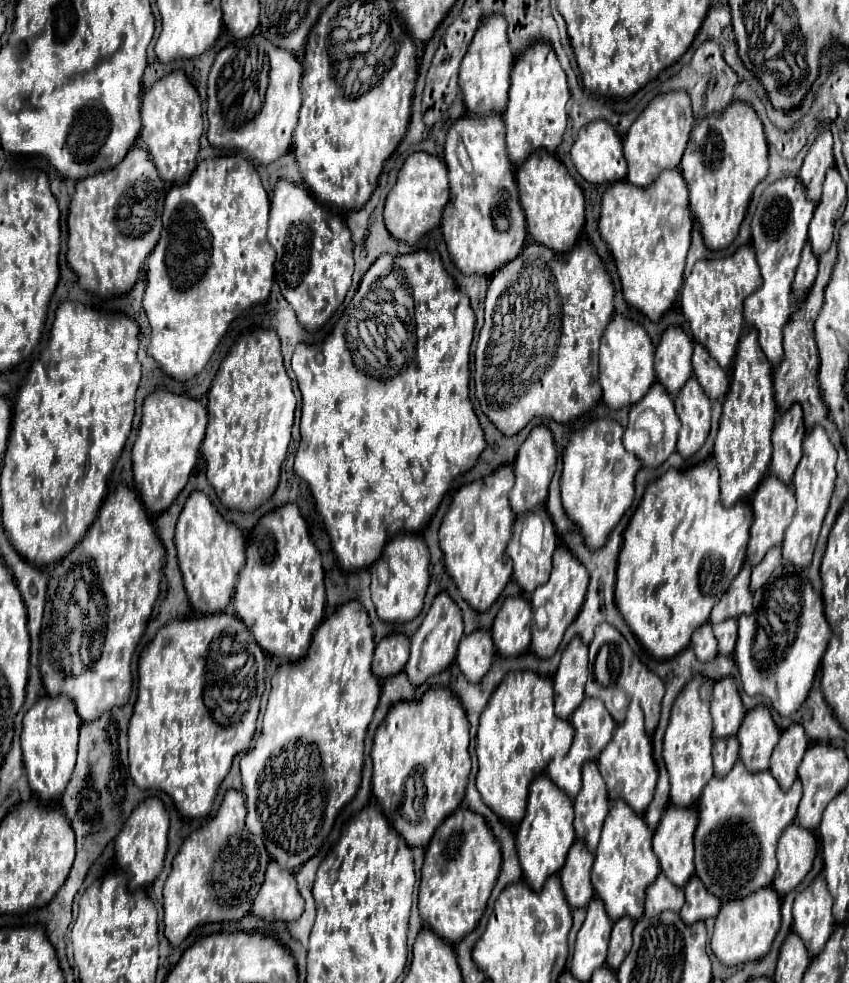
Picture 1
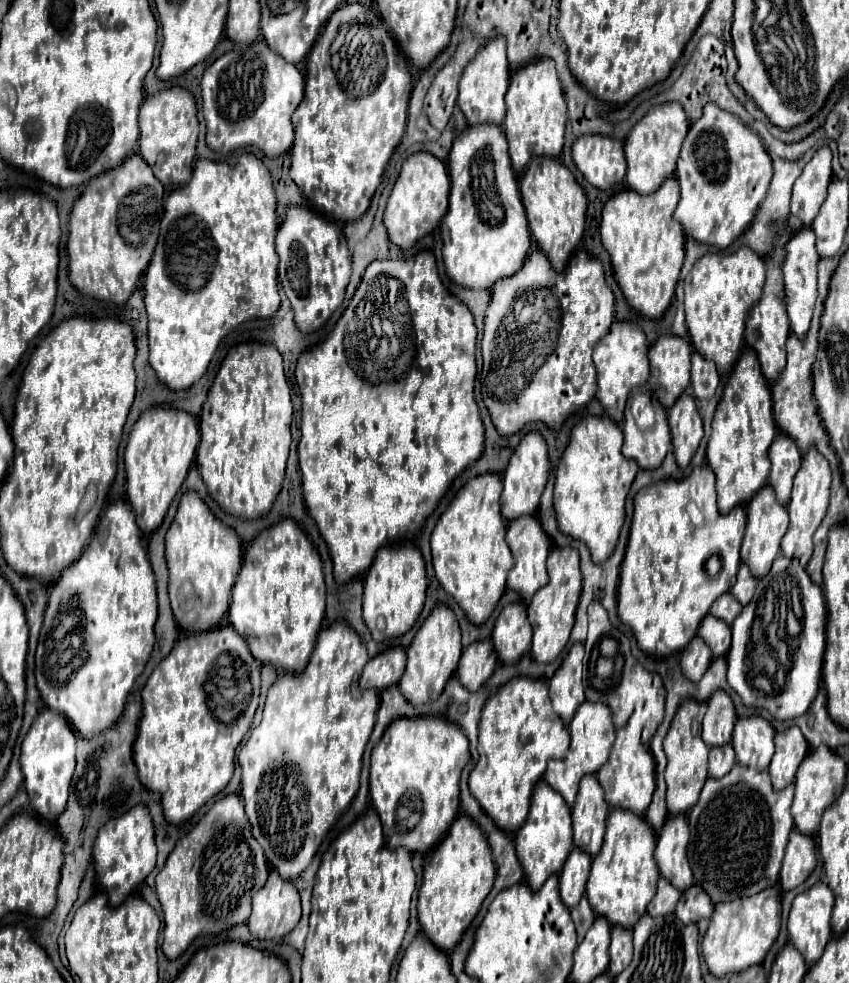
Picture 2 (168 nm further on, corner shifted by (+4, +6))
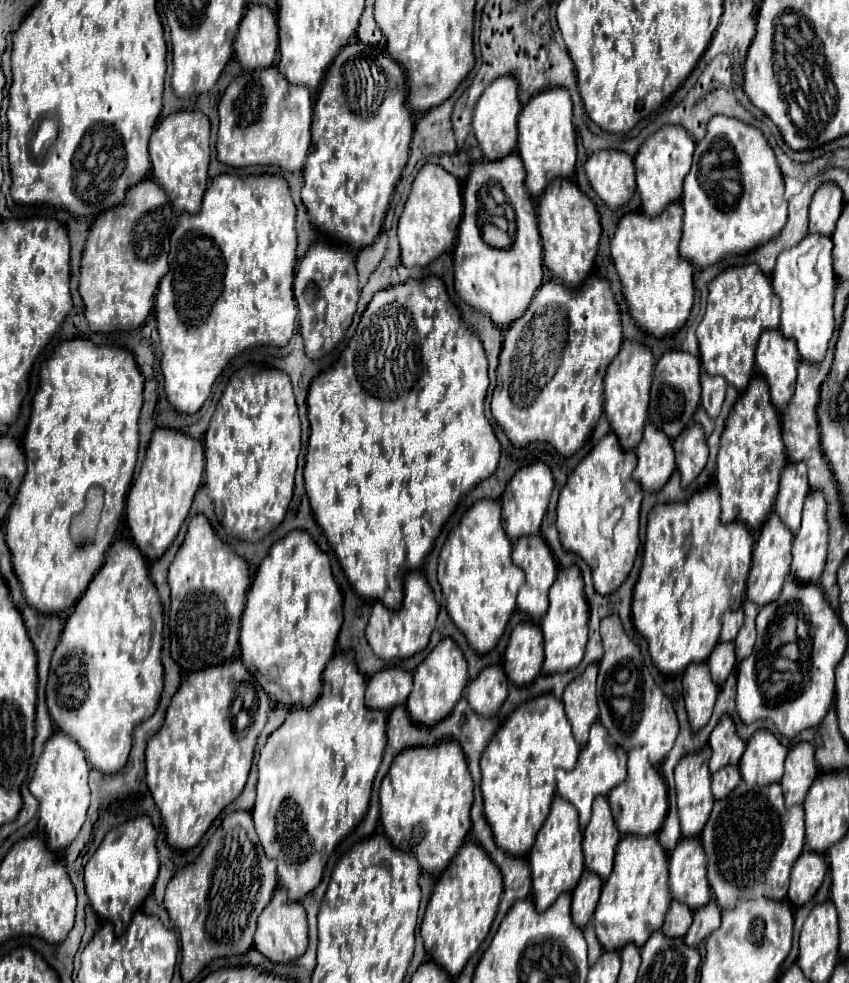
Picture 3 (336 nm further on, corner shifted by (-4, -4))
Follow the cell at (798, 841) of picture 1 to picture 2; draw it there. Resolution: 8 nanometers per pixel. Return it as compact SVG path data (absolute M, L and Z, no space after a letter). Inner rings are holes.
M796 829L790 833L782 871L780 871L780 887L782 891L790 891L806 881L816 865L816 845L812 837L798 833Z

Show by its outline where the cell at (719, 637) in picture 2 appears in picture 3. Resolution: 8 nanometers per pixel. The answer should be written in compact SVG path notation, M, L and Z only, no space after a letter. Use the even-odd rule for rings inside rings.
M720 643L718 649L712 651L710 659L708 659L708 667L710 667L710 675L712 681L722 687L724 681L728 679L730 673L734 673L736 669L736 655L734 655L734 643Z

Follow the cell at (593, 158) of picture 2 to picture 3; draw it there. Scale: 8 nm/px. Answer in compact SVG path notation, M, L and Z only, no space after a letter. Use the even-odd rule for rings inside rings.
M598 151L584 165L596 195L610 209L628 203L636 191L634 159L624 151Z

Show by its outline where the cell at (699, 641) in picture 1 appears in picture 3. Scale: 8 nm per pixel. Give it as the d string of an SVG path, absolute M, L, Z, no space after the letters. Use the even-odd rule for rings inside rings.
M706 663L690 665L684 673L684 701L692 731L700 731L708 723L714 711L716 695L718 687L712 683Z

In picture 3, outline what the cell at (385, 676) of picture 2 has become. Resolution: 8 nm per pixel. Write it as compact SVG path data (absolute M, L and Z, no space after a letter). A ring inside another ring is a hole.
M392 667L382 669L368 681L366 691L366 707L376 711L390 711L406 703L412 691L412 673Z

